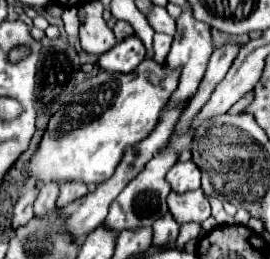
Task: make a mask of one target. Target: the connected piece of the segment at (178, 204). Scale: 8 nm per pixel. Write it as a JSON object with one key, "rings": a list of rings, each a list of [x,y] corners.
{"rings":[[[201,188],[191,190],[191,192],[183,192],[183,194],[171,192],[167,196],[167,204],[169,204],[169,212],[175,216],[175,220],[179,224],[203,222],[211,214],[209,200]]]}

